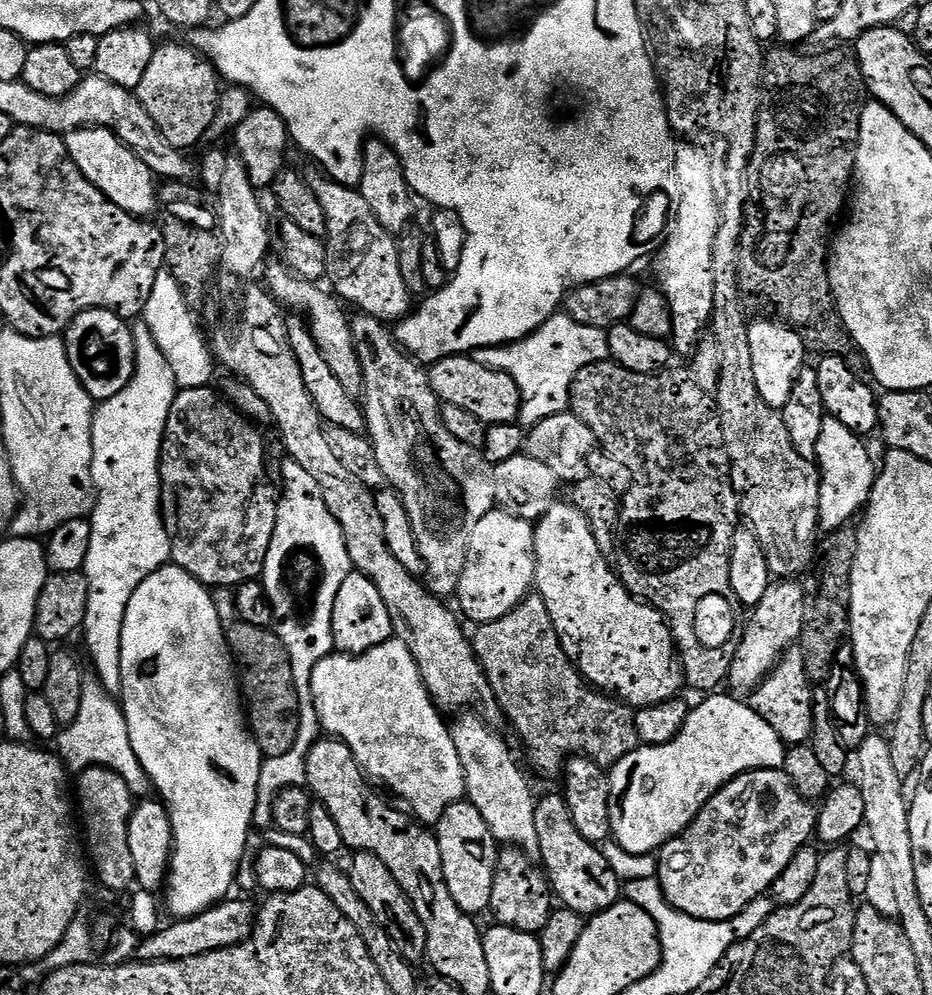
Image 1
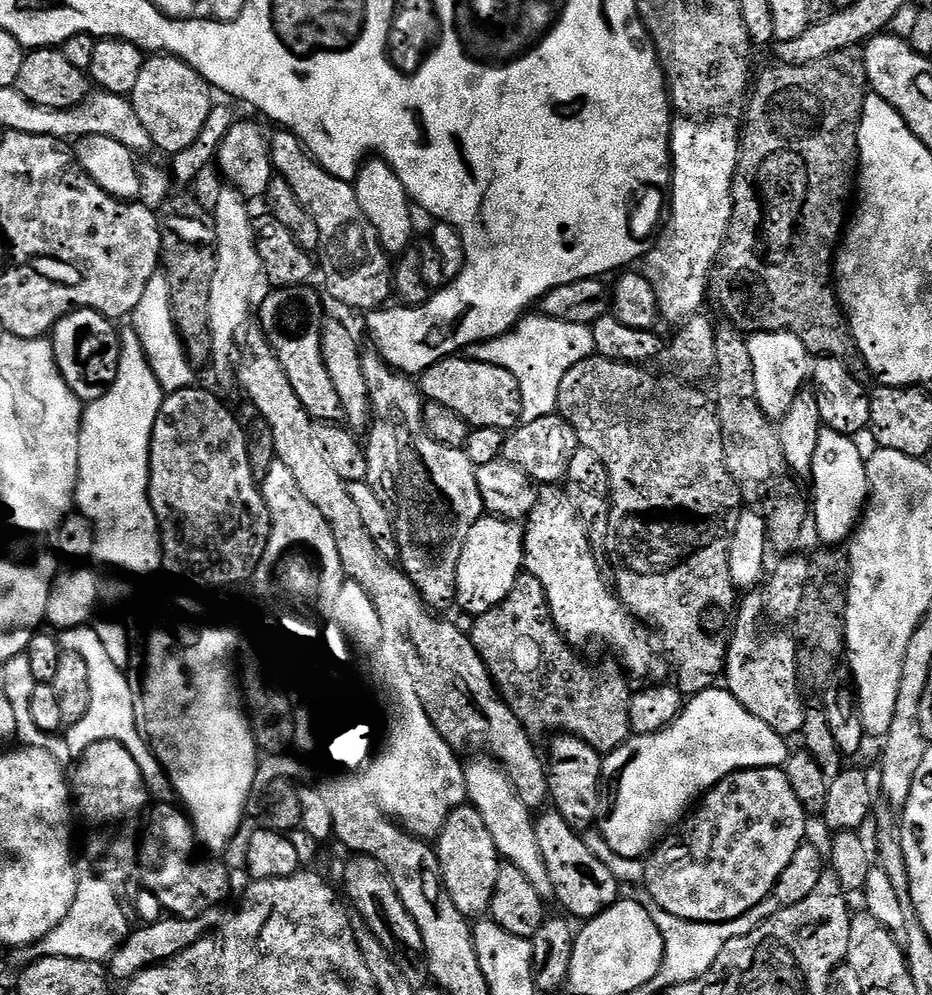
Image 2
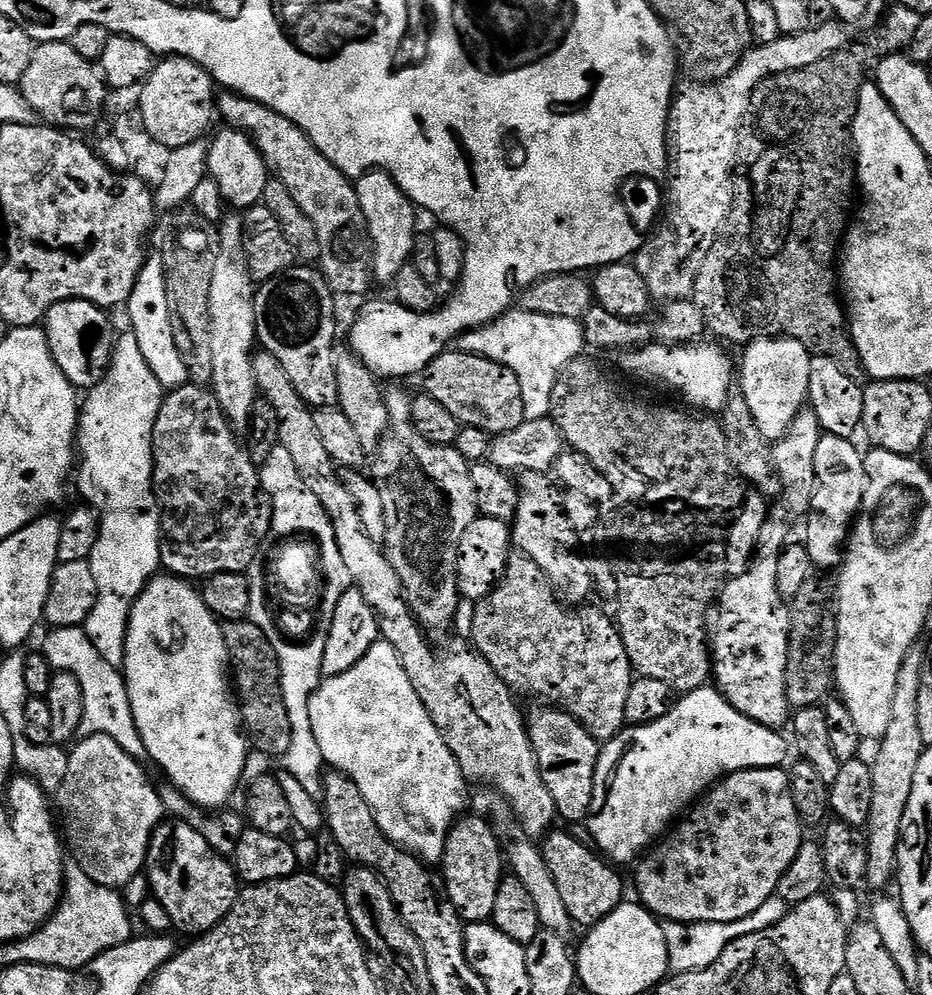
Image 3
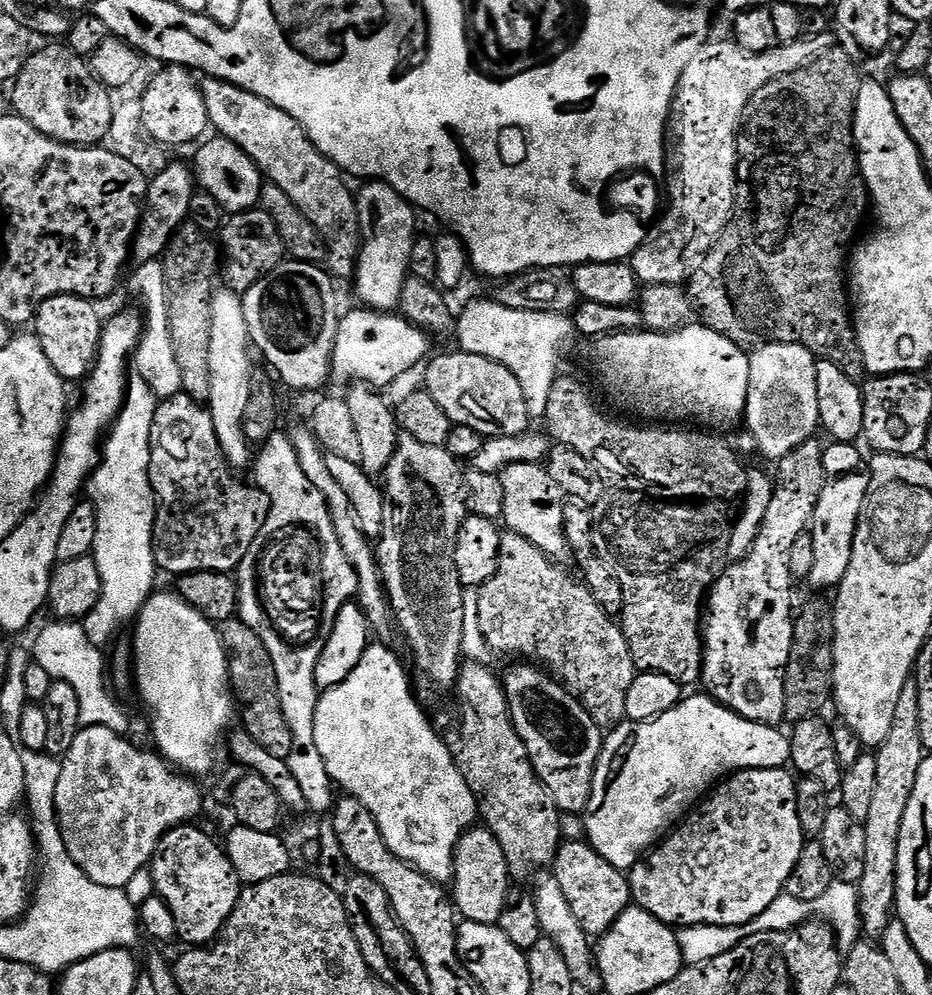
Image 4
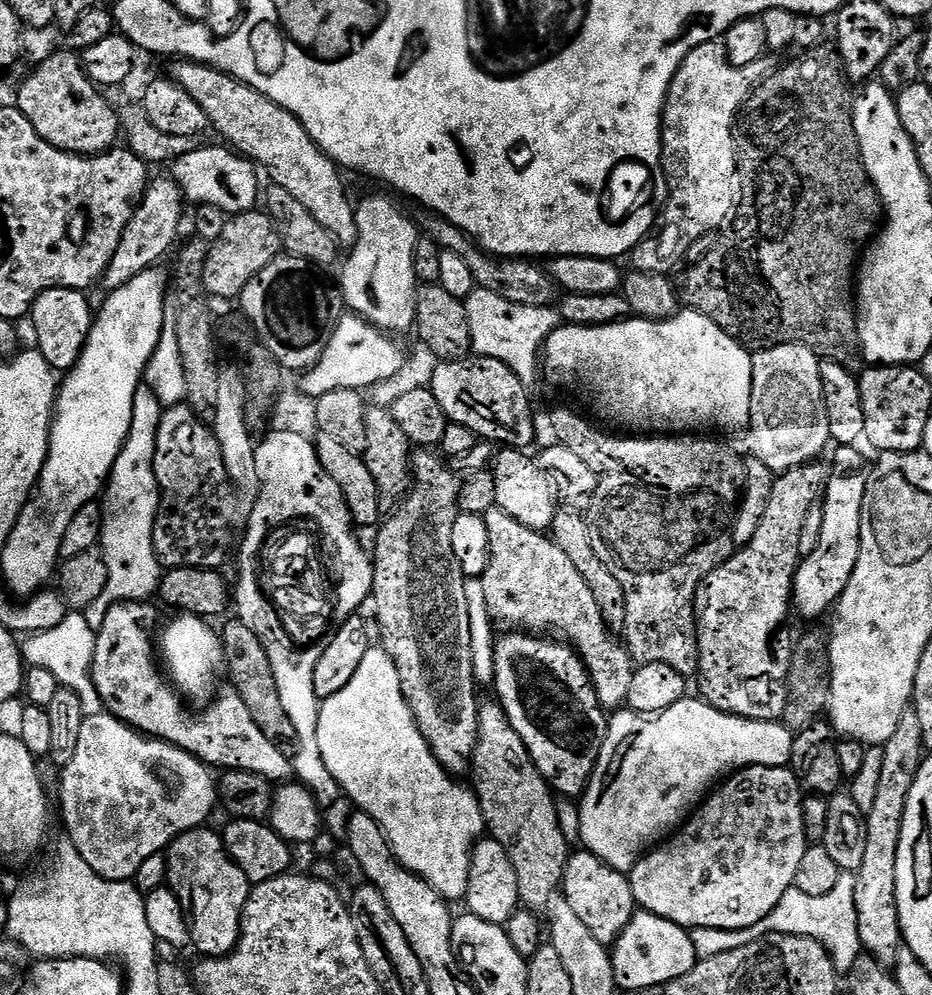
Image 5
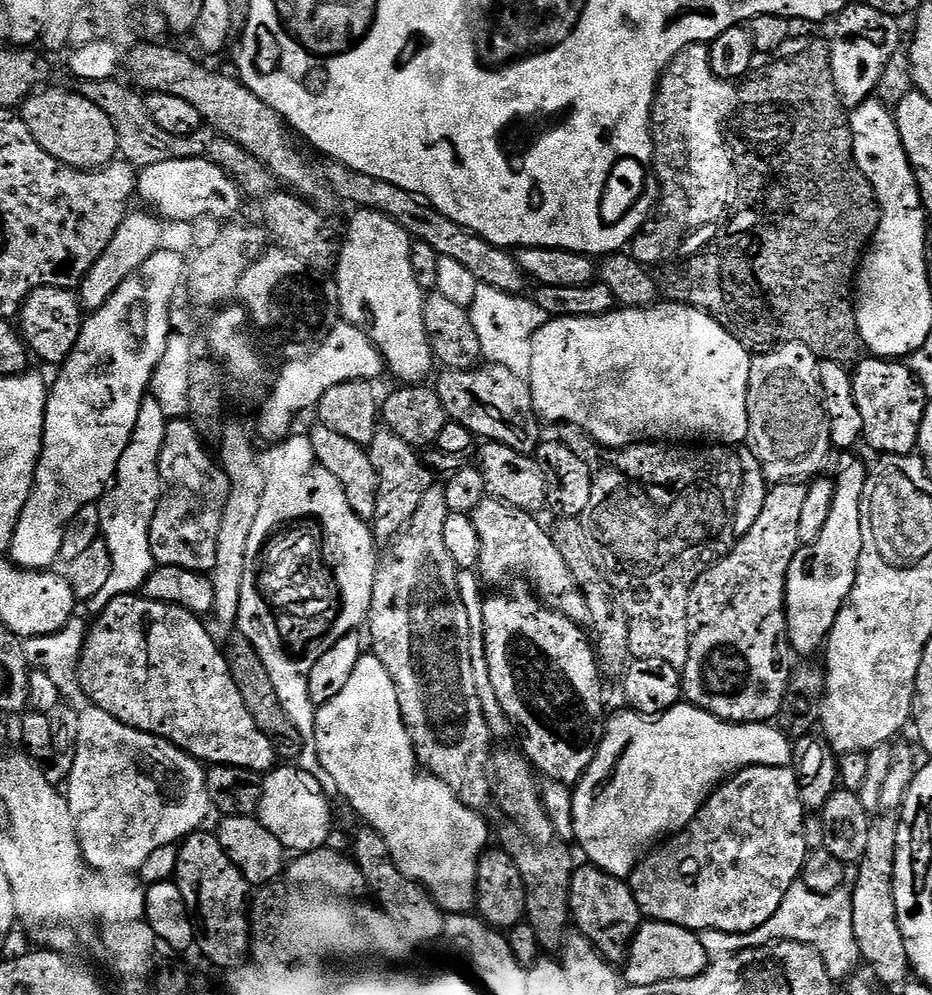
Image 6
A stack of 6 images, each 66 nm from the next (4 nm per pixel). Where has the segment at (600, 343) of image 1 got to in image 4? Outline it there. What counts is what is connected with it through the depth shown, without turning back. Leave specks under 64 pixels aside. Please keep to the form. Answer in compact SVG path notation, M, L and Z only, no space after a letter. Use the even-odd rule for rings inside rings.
M496 298L472 300L465 306L461 316L459 313L454 330L454 340L460 343L457 344L459 351L490 358L506 366L506 370L510 370L510 374L522 382L522 394L526 398L529 417L542 418L546 414L550 386L561 371L560 355L574 337L574 325L567 315L510 310L510 306L501 304Z

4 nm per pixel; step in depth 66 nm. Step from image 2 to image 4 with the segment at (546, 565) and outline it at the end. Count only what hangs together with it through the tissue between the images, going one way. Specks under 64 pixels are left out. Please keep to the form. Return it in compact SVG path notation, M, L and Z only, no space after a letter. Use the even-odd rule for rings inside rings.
M518 462L506 466L498 475L502 490L505 491L503 522L508 523L507 527L511 531L534 542L534 546L545 552L549 560L554 560L561 566L567 565L572 560L572 551L564 533L566 497L564 491L554 482L554 478L550 478L547 467Z

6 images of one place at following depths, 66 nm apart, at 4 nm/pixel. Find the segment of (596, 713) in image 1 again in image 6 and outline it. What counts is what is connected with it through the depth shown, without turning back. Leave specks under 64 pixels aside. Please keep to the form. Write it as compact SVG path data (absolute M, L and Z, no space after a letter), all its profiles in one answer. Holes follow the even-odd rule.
M485 498L471 513L474 530L478 530L480 562L478 575L485 585L504 584L511 576L525 576L533 584L535 595L566 618L584 626L589 623L586 598L580 593L566 558L558 554L551 535L531 512L510 506L495 498Z

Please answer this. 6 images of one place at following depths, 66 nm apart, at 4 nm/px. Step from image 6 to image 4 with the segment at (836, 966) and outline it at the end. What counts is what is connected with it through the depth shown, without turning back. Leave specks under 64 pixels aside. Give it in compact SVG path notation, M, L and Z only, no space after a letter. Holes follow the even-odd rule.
M833 879L830 890L826 890L826 894L822 894L822 898L816 900L814 908L813 905L802 902L798 898L782 894L778 898L774 898L772 905L766 910L762 910L762 914L758 914L758 918L754 918L750 922L738 926L693 924L681 927L676 932L676 937L684 955L685 965L704 964L707 960L718 958L718 954L726 954L726 950L738 946L738 942L742 942L759 932L790 932L792 929L800 927L801 924L811 921L813 919L812 911L816 911L821 916L817 917L832 929L841 953L851 952L856 941L861 939L862 936L860 893L857 885L847 884L838 879Z

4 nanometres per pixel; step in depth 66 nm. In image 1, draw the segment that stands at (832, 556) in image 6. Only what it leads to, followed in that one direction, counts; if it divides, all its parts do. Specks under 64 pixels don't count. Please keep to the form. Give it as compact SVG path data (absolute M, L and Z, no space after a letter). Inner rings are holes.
M831 418L825 419L822 438L818 438L814 457L820 469L819 527L825 533L836 532L842 527L851 525L868 503L878 468L875 463L872 465L872 456L864 444L867 443L850 430L846 430L842 422Z

